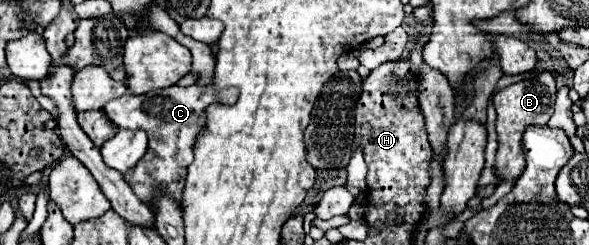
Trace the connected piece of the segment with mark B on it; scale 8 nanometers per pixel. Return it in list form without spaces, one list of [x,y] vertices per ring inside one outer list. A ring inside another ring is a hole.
[[[543,62],[537,64],[537,68],[541,68],[543,72],[539,72],[537,78],[533,80],[525,80],[525,82],[517,82],[511,84],[503,90],[499,90],[493,98],[495,110],[497,110],[497,160],[495,160],[495,176],[499,180],[517,180],[523,174],[525,168],[525,154],[521,148],[521,136],[525,132],[527,126],[547,126],[551,112],[555,108],[555,78],[551,72],[547,72],[547,66]]]

